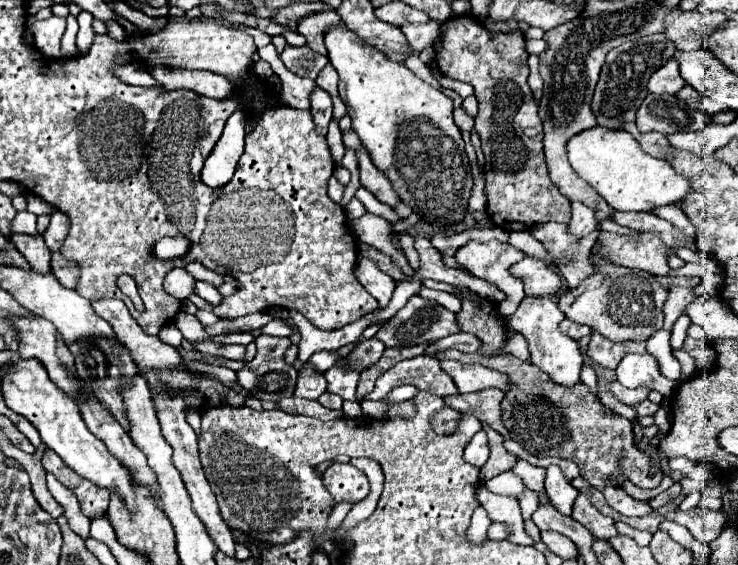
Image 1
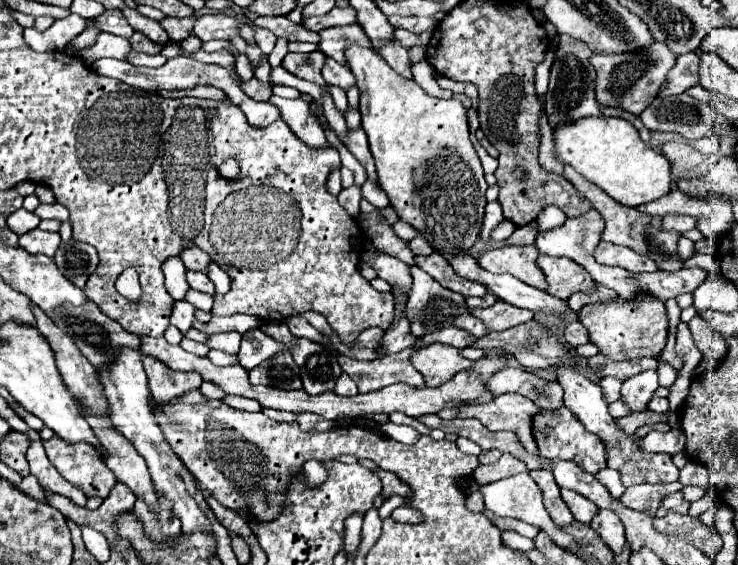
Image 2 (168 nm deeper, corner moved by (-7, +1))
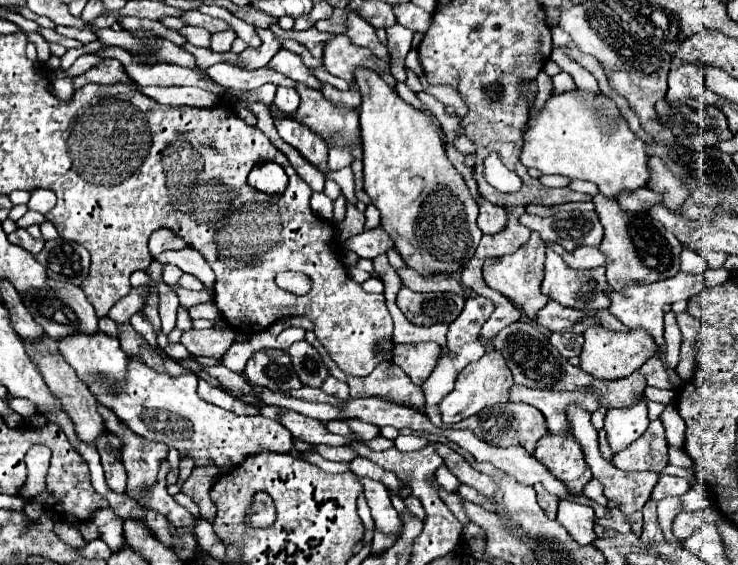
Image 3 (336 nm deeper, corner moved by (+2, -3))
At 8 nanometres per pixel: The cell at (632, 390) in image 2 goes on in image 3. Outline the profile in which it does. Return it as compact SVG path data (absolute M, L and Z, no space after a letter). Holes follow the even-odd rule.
M635 401L635 405L629 409L609 409L603 429L607 433L607 441L613 455L639 439L645 433L647 425L649 419L645 401Z

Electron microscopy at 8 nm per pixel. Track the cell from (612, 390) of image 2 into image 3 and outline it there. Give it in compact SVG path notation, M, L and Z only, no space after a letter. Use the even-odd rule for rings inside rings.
M515 385L509 391L511 401L521 401L527 405L537 407L545 419L547 427L555 435L565 435L571 431L567 421L567 407L569 405L581 405L587 413L593 413L599 409L599 401L593 393L581 393L581 391L551 391L551 389L527 389L523 385Z

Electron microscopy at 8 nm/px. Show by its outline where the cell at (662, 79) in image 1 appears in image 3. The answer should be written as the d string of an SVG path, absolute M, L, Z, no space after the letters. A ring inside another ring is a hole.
M683 63L679 69L673 69L669 73L669 101L679 101L687 97L699 97L707 89L703 71L697 65Z

